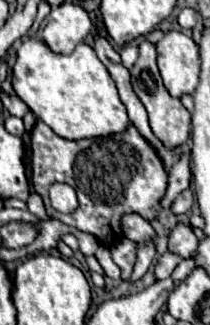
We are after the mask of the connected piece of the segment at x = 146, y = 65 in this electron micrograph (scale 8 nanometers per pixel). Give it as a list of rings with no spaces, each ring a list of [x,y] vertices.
[[[143,41],[139,45],[139,59],[137,59],[135,67],[131,69],[131,83],[133,83],[137,97],[141,99],[141,103],[145,105],[145,109],[149,113],[149,125],[151,125],[153,133],[169,147],[177,147],[177,145],[185,143],[189,139],[189,131],[191,131],[191,115],[181,105],[181,101],[173,99],[163,87],[159,69],[157,69],[157,47],[155,47],[155,43]]]

